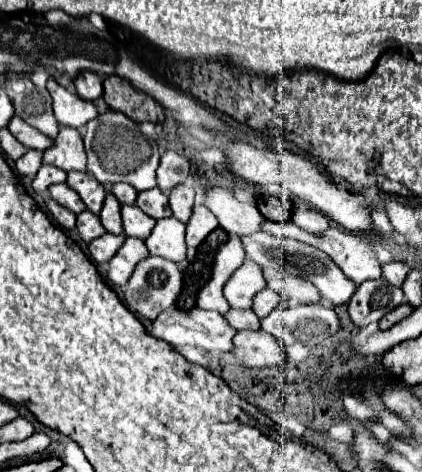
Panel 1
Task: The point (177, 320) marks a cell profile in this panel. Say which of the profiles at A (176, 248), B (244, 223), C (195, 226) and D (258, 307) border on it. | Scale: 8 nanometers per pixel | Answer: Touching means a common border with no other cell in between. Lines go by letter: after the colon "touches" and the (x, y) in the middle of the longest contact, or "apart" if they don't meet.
A: apart
B: apart
C: apart
D: apart

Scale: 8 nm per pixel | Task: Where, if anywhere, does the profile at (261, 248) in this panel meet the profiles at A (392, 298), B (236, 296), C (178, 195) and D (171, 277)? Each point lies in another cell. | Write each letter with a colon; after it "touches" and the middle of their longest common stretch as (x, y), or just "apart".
A: touches (352, 294)
B: touches (254, 261)
C: apart
D: apart

